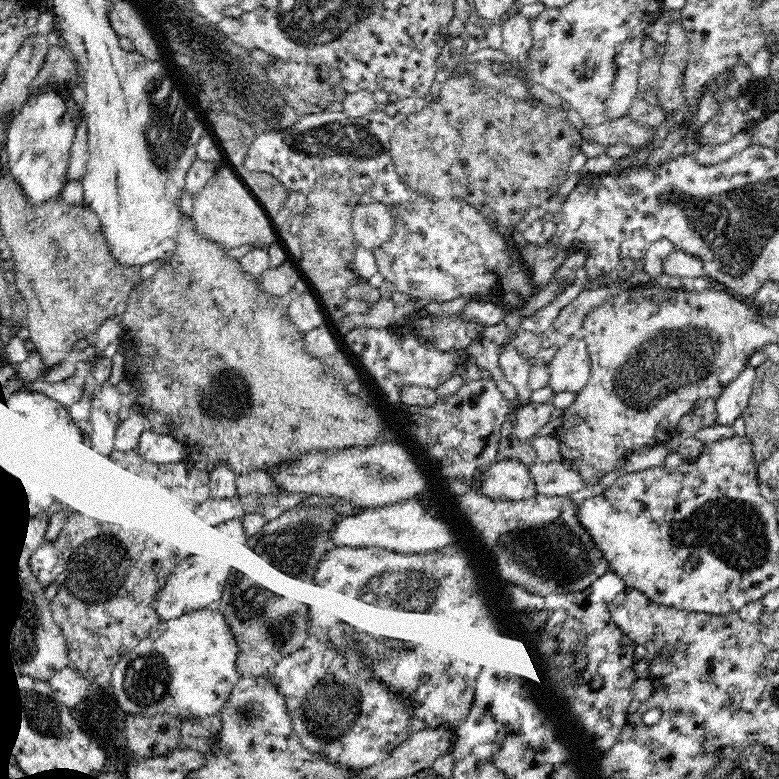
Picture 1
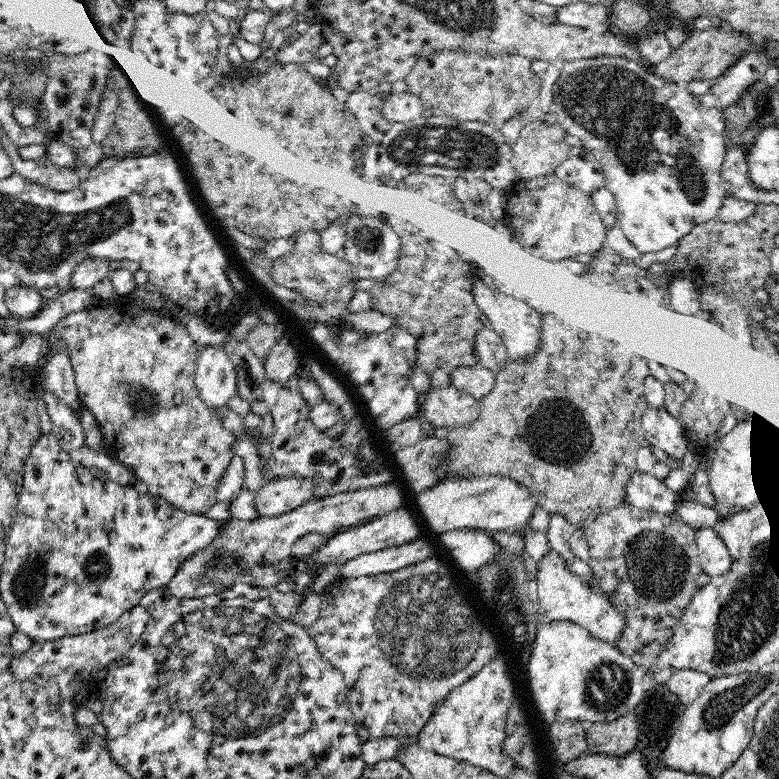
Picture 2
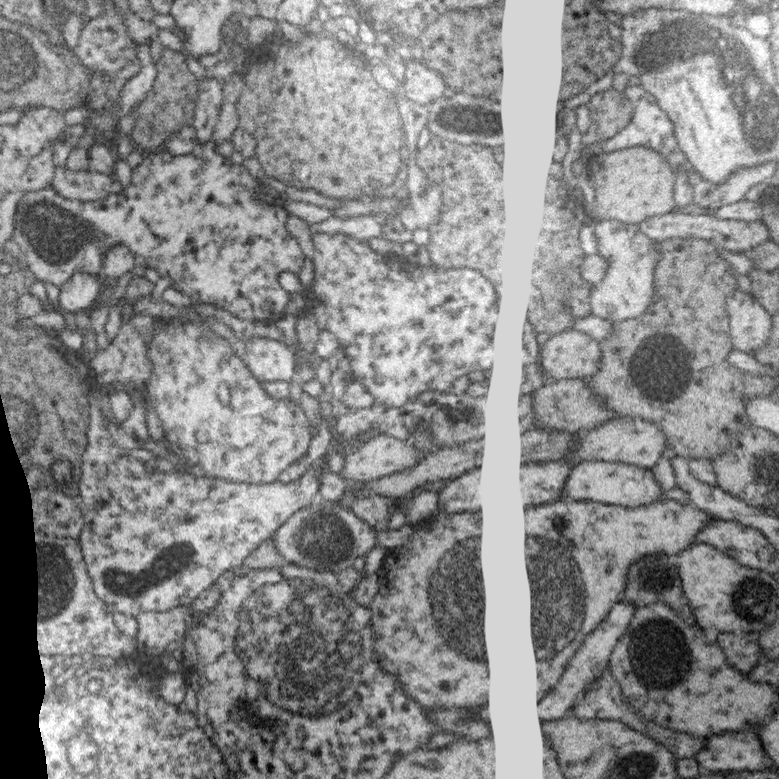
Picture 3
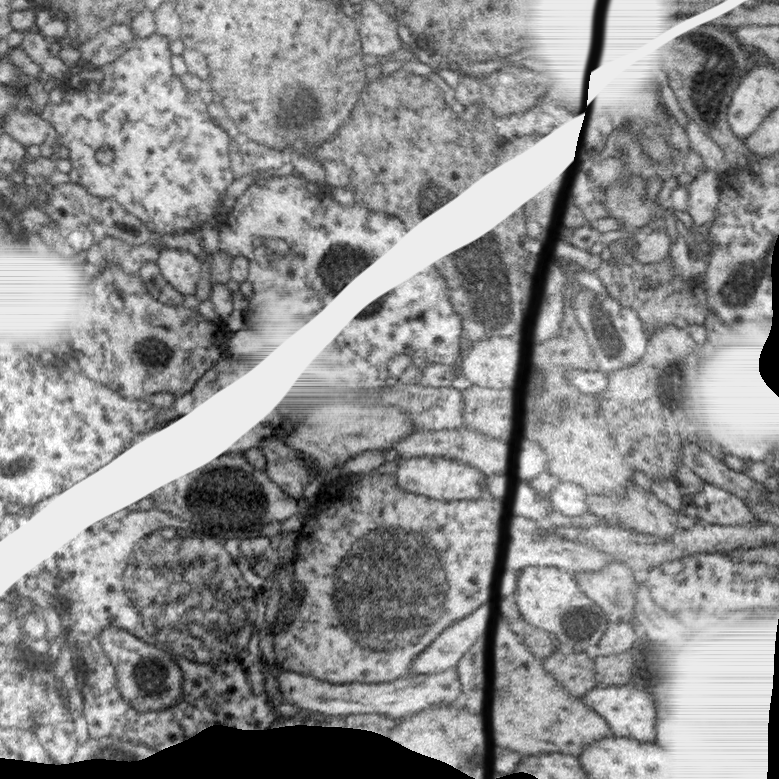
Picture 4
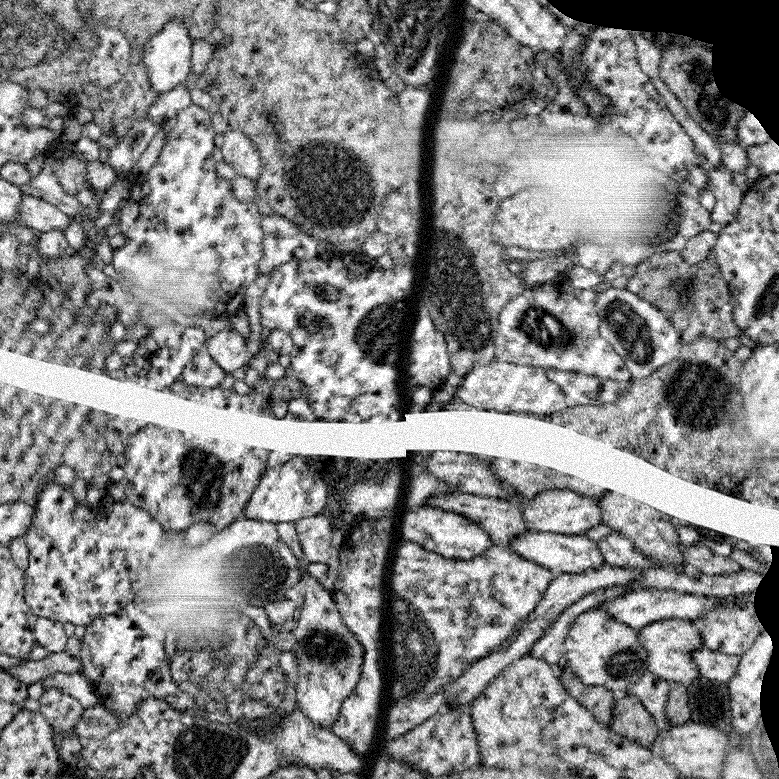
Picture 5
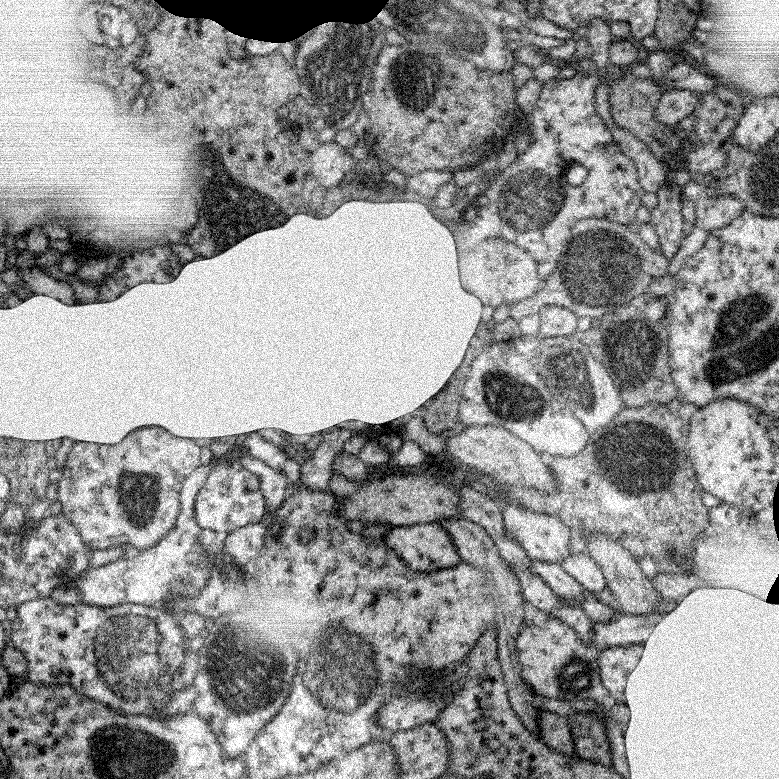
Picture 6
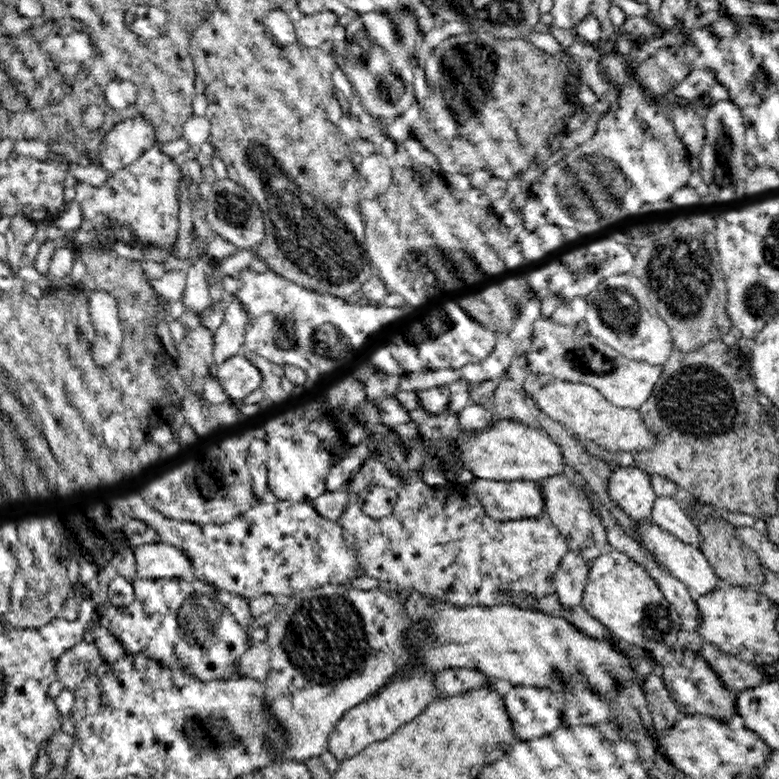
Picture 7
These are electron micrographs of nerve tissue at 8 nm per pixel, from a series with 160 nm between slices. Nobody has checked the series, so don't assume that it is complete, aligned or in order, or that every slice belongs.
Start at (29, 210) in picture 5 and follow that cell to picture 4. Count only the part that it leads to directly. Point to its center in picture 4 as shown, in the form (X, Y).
(28, 129)

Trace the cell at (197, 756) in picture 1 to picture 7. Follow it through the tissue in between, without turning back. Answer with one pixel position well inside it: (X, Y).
(775, 712)

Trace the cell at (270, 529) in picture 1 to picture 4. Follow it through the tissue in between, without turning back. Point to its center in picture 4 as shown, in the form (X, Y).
(542, 644)

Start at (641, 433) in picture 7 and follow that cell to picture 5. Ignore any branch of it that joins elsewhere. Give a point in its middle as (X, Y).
(497, 386)

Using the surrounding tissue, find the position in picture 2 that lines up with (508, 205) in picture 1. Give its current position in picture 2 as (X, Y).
(236, 223)

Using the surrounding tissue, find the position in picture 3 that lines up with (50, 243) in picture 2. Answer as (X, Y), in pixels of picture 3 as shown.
(92, 244)

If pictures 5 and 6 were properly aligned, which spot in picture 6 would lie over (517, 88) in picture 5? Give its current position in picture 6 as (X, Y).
(486, 137)

